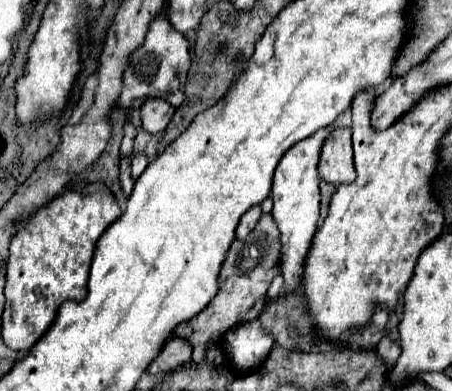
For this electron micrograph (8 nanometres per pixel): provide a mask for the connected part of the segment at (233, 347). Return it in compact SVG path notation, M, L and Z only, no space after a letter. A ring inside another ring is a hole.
M258 319L240 323L234 327L234 331L224 335L224 351L238 373L248 373L260 367L266 361L272 345L274 337L264 331L262 321Z

